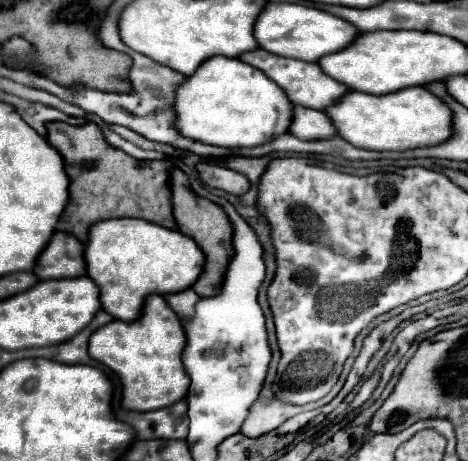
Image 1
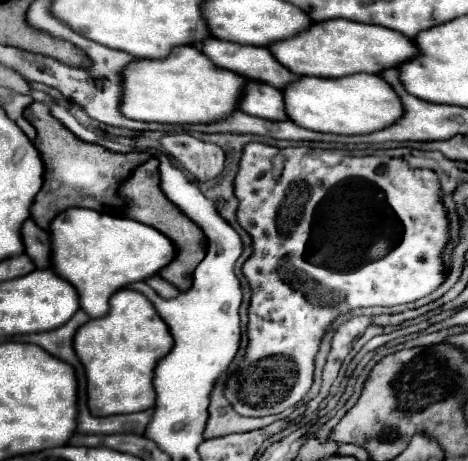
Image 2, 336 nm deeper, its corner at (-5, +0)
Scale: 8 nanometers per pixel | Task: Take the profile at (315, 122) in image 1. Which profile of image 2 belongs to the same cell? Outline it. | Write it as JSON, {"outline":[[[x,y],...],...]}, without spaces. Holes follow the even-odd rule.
{"outline":[[[248,80],[240,98],[238,108],[252,116],[260,116],[266,120],[284,120],[284,100],[282,92],[272,88],[270,84],[260,84],[256,80]]]}

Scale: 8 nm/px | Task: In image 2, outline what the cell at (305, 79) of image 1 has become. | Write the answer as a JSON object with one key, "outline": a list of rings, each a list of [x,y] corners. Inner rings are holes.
{"outline":[[[210,38],[202,40],[202,54],[206,54],[216,66],[236,72],[248,80],[260,80],[272,84],[274,88],[284,88],[286,84],[298,80],[300,76],[284,68],[268,48],[252,48],[242,44],[232,44],[228,40]]]}

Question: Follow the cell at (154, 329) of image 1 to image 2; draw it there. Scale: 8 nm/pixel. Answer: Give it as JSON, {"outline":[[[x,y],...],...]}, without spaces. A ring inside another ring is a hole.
{"outline":[[[118,290],[110,298],[108,316],[88,320],[74,334],[74,350],[88,380],[88,408],[92,416],[128,414],[154,406],[154,366],[170,352],[174,340],[146,296],[134,290]]]}

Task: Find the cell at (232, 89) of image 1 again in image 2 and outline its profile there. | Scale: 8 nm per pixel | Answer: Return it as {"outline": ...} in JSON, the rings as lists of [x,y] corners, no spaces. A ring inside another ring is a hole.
{"outline":[[[178,46],[164,60],[134,60],[122,70],[122,100],[120,112],[130,120],[162,122],[162,124],[198,124],[222,120],[228,112],[236,110],[240,92],[244,90],[244,78],[224,68],[216,68],[196,46]]]}

